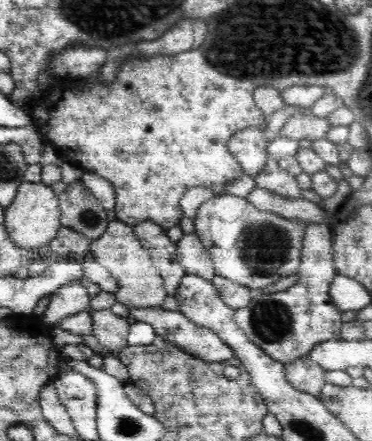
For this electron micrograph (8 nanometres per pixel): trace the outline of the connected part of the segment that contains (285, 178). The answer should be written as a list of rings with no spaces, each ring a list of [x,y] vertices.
[[[268,153],[267,158],[267,164],[255,178],[255,186],[284,198],[303,198],[302,188],[296,178],[282,169],[279,162],[274,161],[273,155]]]

